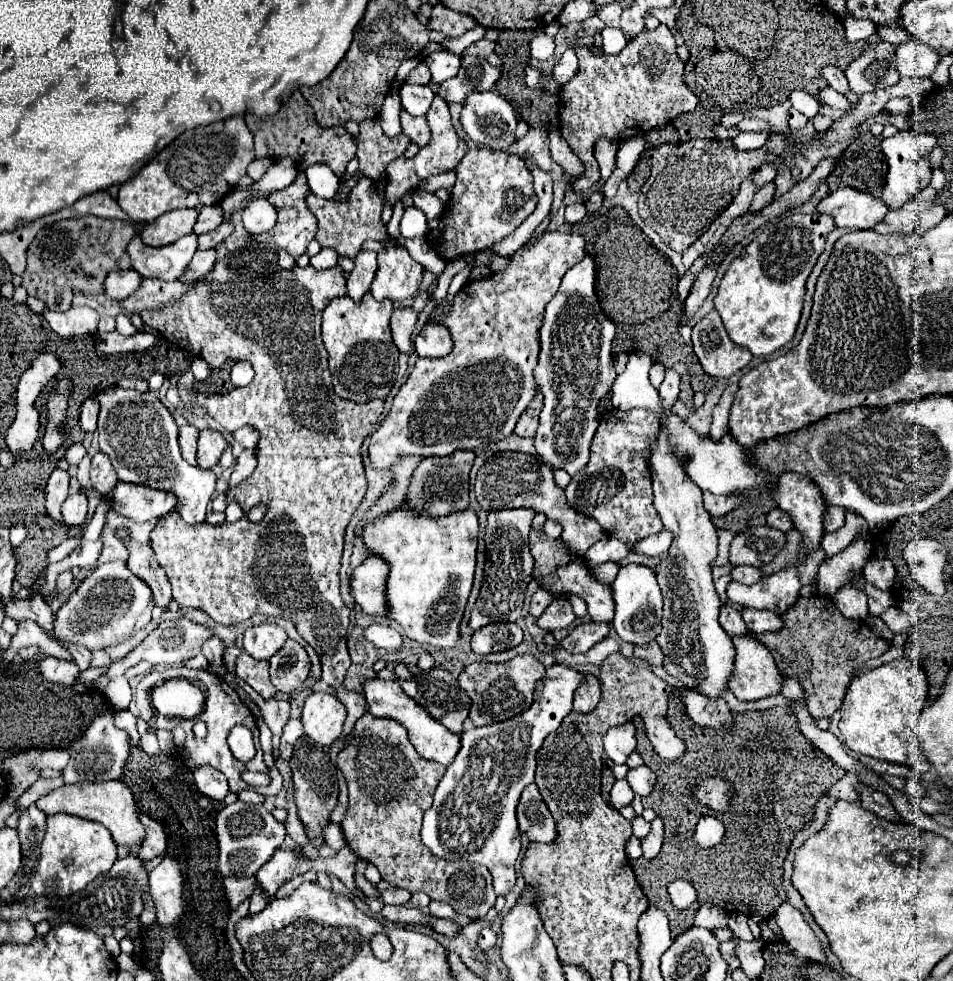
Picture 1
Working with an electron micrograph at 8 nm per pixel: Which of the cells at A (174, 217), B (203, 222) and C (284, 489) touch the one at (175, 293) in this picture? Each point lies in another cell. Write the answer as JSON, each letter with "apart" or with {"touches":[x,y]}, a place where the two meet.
{"A":"apart","B":"apart","C":{"touches":[169,304]}}

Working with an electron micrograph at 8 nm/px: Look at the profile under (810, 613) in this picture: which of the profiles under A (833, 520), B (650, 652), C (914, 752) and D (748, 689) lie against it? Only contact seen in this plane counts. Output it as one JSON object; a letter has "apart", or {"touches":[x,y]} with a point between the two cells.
{"A":"apart","B":"apart","C":{"touches":[845,693]},"D":{"touches":[771,654]}}

